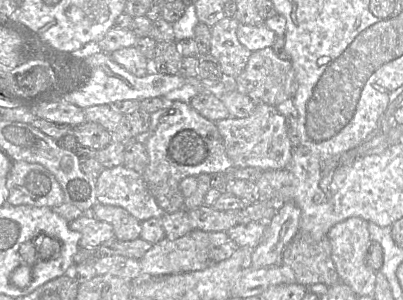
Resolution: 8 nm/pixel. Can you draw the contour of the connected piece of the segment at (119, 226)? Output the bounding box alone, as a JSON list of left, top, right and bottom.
[83,203,142,241]

